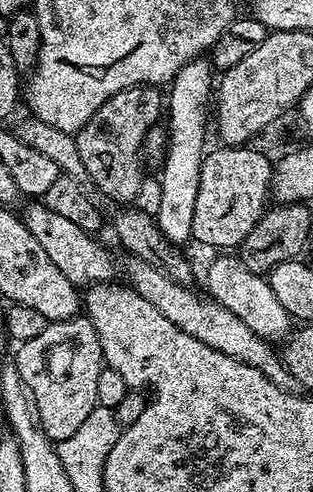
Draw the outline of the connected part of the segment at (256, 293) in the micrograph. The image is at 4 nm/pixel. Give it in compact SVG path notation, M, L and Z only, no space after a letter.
M236 254L218 255L221 256L210 265L209 272L205 275L205 283L209 286L208 294L227 309L231 309L231 313L235 313L235 317L239 317L239 321L243 321L243 325L251 329L251 333L270 341L278 341L277 339L281 338L284 340L290 334L291 320L287 309L283 309L283 305L279 305L275 298L275 293L271 293L268 278L247 269L245 262Z

